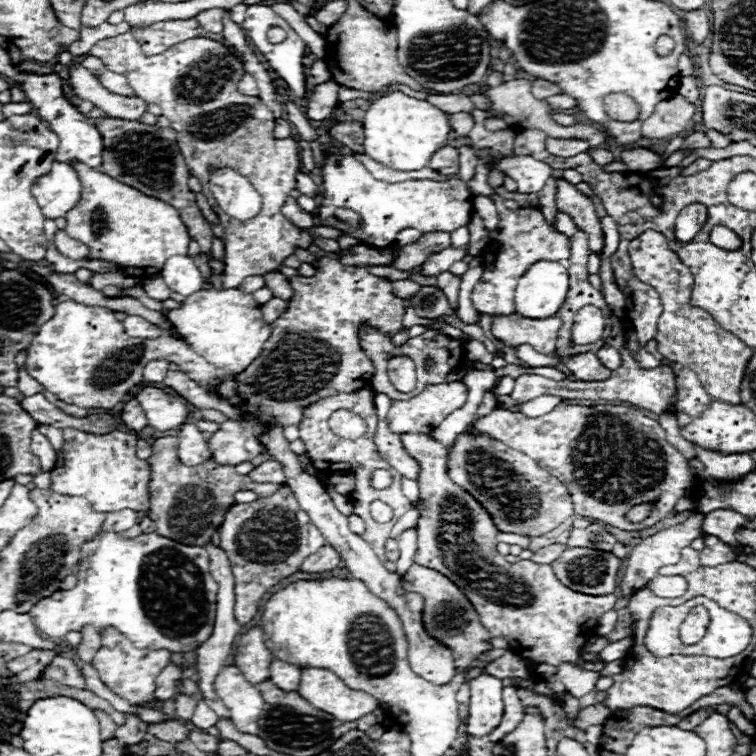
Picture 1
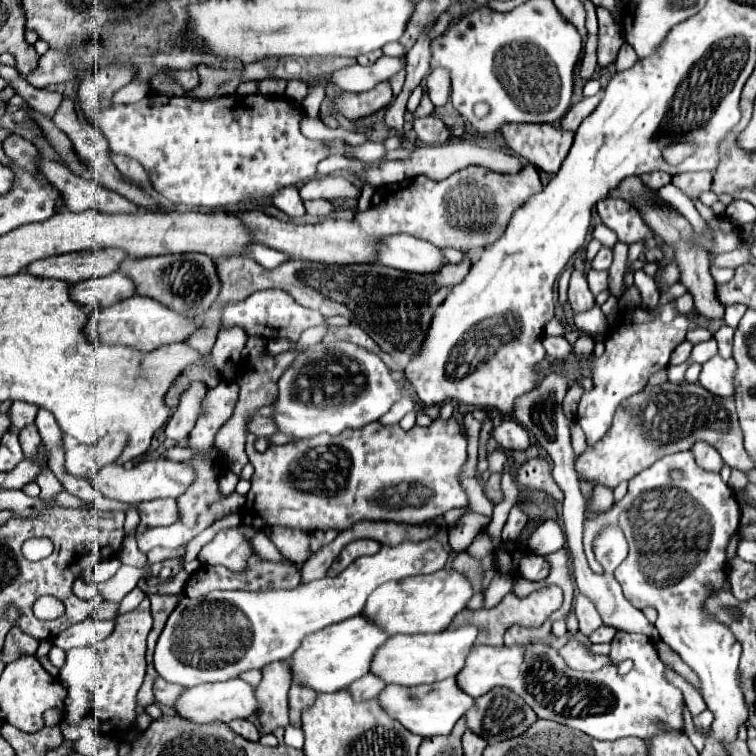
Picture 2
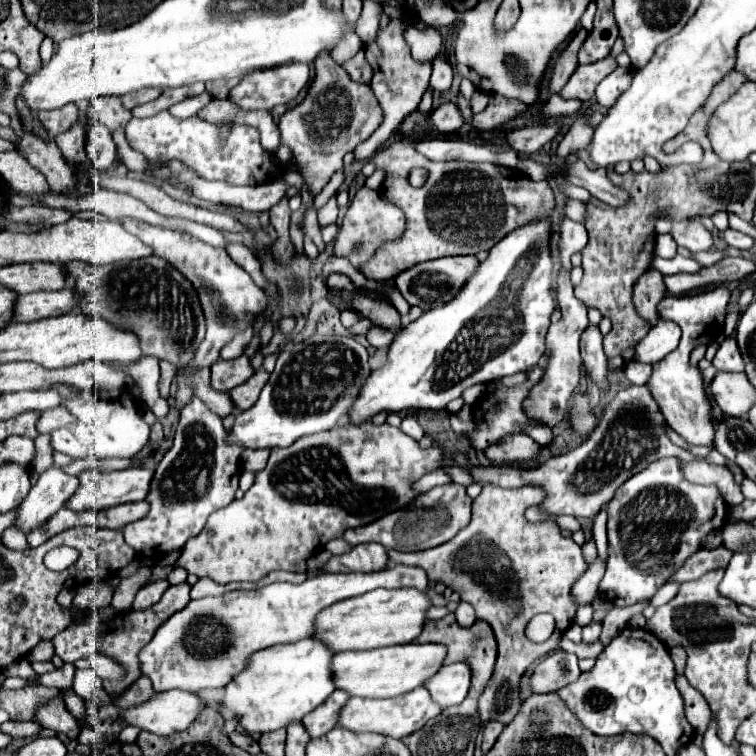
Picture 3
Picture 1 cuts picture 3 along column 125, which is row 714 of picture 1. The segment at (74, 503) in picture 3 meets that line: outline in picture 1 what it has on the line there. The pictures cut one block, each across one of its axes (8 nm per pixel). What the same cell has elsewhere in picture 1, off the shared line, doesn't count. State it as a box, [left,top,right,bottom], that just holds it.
[466,674,504,738]

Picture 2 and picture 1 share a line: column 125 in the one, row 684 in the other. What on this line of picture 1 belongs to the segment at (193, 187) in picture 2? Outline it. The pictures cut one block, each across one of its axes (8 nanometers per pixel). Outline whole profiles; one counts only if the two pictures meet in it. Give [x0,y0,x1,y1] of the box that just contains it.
[92,628,170,704]

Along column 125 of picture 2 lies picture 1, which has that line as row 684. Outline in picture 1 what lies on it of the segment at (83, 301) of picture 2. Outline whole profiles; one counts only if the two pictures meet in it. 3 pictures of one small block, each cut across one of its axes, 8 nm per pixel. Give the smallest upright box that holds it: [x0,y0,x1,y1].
[270,660,302,692]

